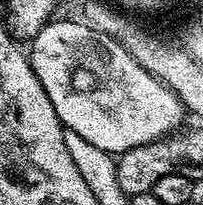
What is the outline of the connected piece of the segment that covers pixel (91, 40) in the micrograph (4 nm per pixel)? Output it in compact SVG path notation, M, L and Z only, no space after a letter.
M50 20L31 39L31 46L33 51L30 49L27 57L33 65L35 76L39 76L39 84L43 84L61 125L66 130L79 132L79 136L83 136L83 140L88 140L90 144L95 144L95 148L103 148L107 153L119 156L125 150L174 133L184 123L181 121L187 118L187 111L175 92L158 78L151 76L151 72L143 69L118 42L111 40L111 36L96 34L91 28L83 28L83 24Z

